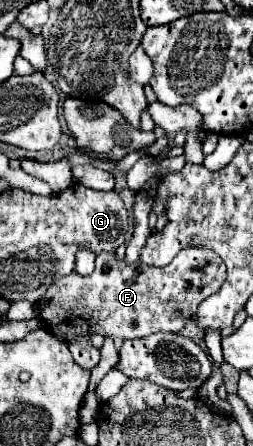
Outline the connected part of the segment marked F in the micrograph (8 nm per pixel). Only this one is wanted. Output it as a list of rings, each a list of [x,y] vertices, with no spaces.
[[[185,248],[163,268],[143,264],[141,260],[127,264],[115,252],[99,252],[93,274],[79,276],[71,272],[51,284],[47,294],[37,302],[37,318],[45,322],[55,338],[67,344],[91,334],[111,336],[117,342],[155,332],[177,334],[195,316],[199,304],[219,292],[227,276],[225,270],[223,260],[207,248]]]

